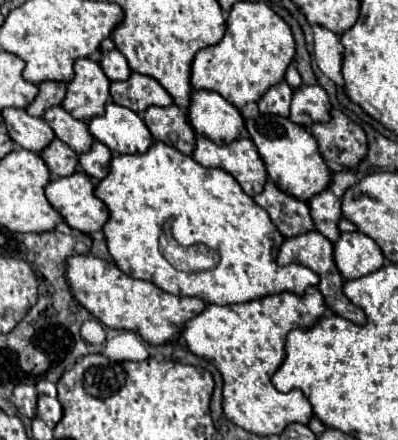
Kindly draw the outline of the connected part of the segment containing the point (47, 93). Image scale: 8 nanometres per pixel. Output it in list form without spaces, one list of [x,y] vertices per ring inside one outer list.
[[[41,82],[37,98],[25,108],[31,116],[43,116],[43,112],[51,106],[61,106],[63,96],[67,94],[67,86],[63,82]]]

